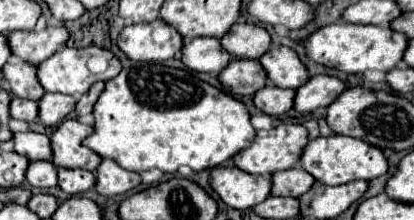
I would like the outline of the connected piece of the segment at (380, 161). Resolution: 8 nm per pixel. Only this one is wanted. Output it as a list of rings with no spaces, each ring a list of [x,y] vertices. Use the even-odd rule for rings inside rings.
[[[342,135],[312,139],[308,147],[304,147],[300,163],[316,181],[324,185],[344,185],[356,179],[370,181],[374,177],[388,173],[388,159],[378,147],[364,143],[360,139],[354,139],[354,137],[342,137]]]

